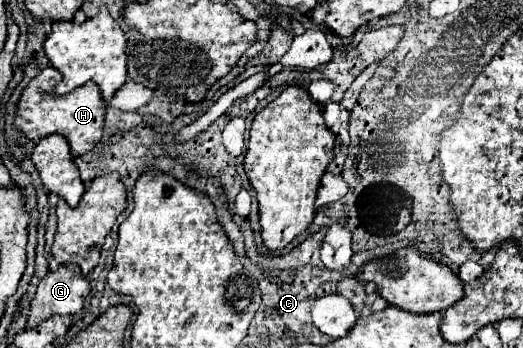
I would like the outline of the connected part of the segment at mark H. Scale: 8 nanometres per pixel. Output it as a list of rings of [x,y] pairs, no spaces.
[[[48,66],[26,86],[26,90],[20,96],[18,110],[16,110],[16,128],[22,130],[30,140],[36,140],[36,142],[50,134],[60,134],[68,140],[72,156],[82,156],[90,152],[102,138],[106,102],[100,94],[100,88],[92,82],[76,88],[74,92],[66,96],[54,96],[52,90],[60,80],[62,80],[60,72]]]

